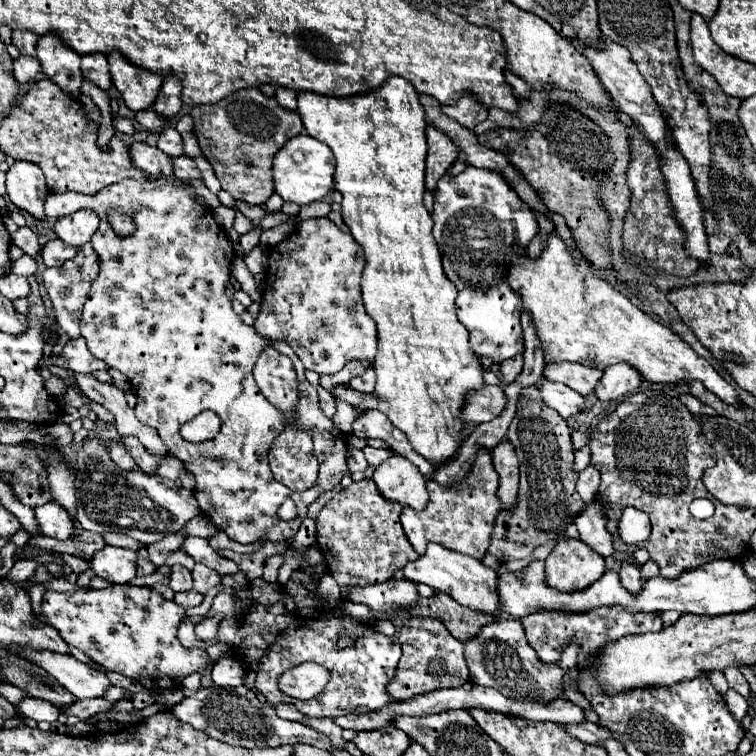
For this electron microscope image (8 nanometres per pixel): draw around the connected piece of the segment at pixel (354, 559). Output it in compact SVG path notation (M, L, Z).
M372 479L338 491L320 511L316 523L316 543L326 559L328 573L336 579L340 589L348 585L366 585L388 581L394 571L416 561L418 553L408 545L400 525L402 505L384 501Z

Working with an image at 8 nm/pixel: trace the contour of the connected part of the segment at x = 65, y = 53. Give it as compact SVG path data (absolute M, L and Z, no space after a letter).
M52 33L38 39L36 57L42 65L42 73L60 85L60 89L72 97L80 95L82 73L80 73L80 57L66 49L66 45Z

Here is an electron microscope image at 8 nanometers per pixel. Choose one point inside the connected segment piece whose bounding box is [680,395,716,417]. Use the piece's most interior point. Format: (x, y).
(694, 406)

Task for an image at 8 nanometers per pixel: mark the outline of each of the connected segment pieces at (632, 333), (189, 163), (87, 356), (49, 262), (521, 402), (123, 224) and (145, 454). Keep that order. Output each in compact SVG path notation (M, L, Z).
M556 233L548 237L546 249L536 261L516 247L508 283L522 295L524 309L530 311L534 319L546 363L572 361L596 369L606 369L614 363L628 363L648 383L676 385L702 381L704 387L724 403L734 407L742 405L736 389L726 383L706 359L698 357L686 341L640 311L610 283L596 277L586 257L576 261L570 255L570 245Z
M182 155L182 157L172 159L172 163L174 163L174 175L178 179L202 179L196 163L190 157Z
M82 337L70 339L58 355L50 355L48 359L42 357L40 365L44 369L50 369L52 365L56 365L56 367L70 369L74 373L92 373L92 371L98 371L98 369L110 369L104 361L92 357L92 353L88 351L86 341Z
M54 239L54 241L48 241L46 247L42 249L42 259L46 263L46 267L60 267L64 265L68 259L72 259L80 249L76 247L70 247L66 245L64 241L60 239Z
M530 385L520 391L516 415L508 427L508 441L514 445L520 461L520 493L514 513L506 513L506 509L502 509L496 517L496 529L488 549L502 563L510 559L524 559L538 545L560 539L566 527L576 519L578 509L584 505L576 493L578 475L572 471L574 451L570 429L554 409L544 405L538 387Z
M112 211L108 217L110 217L110 225L112 225L112 229L114 229L118 235L124 235L124 237L128 237L130 233L134 235L136 225L134 225L132 217L128 217L128 215L120 215L118 211Z
M124 437L124 443L126 443L128 451L132 453L136 465L138 465L144 473L154 473L154 471L156 471L158 463L160 463L160 455L152 455L152 453L140 443L140 439L136 439L136 437Z

